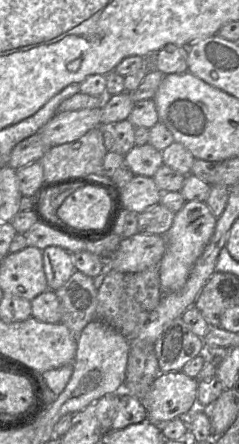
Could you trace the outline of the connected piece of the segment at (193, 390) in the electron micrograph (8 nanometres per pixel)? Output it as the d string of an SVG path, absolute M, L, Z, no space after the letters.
M182 371L161 373L141 401L148 413L148 421L162 426L176 418L188 417L197 408L198 383L196 378L191 378Z

